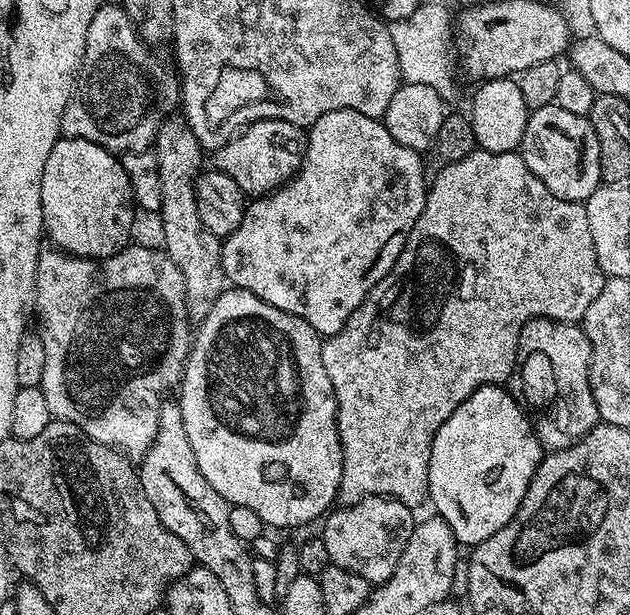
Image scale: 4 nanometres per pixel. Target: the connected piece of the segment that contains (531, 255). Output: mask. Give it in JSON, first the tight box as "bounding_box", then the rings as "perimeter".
{"bounding_box":[321,148,606,508],"perimeter":[[[476,148],[461,160],[455,160],[436,171],[434,180],[425,195],[425,207],[411,228],[409,238],[405,241],[403,252],[395,260],[391,272],[375,284],[375,288],[351,312],[345,327],[338,334],[328,335],[322,341],[321,355],[323,368],[327,368],[327,376],[333,385],[337,401],[337,431],[341,437],[343,452],[343,472],[341,473],[341,489],[339,498],[342,503],[352,504],[360,498],[370,496],[388,496],[397,498],[404,506],[418,508],[426,505],[429,492],[429,461],[431,448],[439,428],[481,386],[505,384],[514,377],[517,365],[517,345],[519,336],[526,322],[533,318],[551,318],[554,322],[580,323],[585,317],[587,308],[595,296],[603,290],[606,275],[599,268],[599,260],[595,256],[595,240],[591,240],[591,224],[587,224],[587,208],[583,202],[572,202],[555,196],[527,168],[520,153],[487,152]]]}

